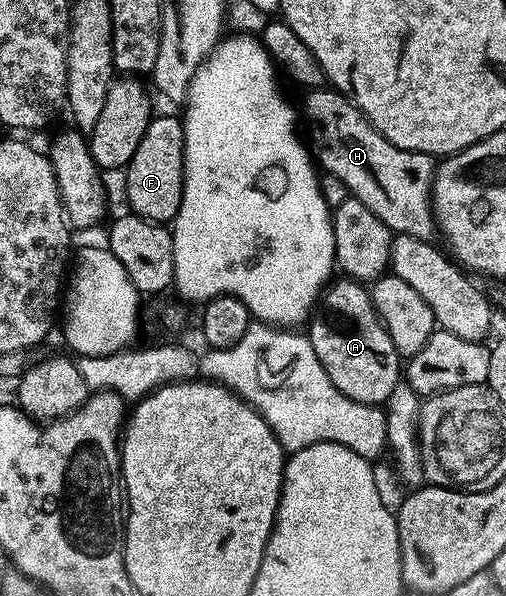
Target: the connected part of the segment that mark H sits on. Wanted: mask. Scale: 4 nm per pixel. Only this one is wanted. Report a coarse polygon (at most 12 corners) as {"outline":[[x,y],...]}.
{"outline":[[337,90],[307,95],[312,152],[391,233],[430,240],[426,153]]}

